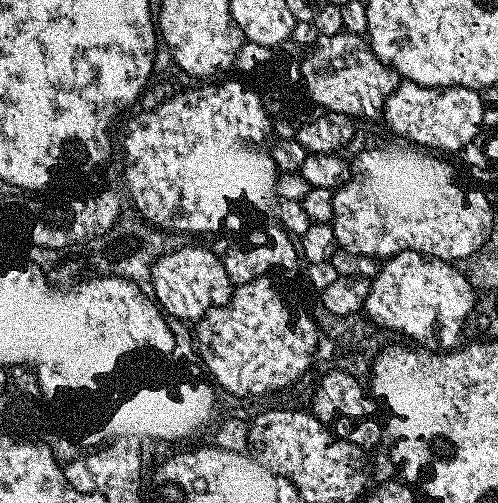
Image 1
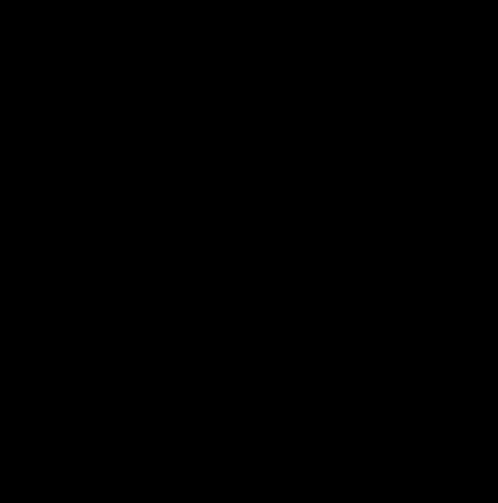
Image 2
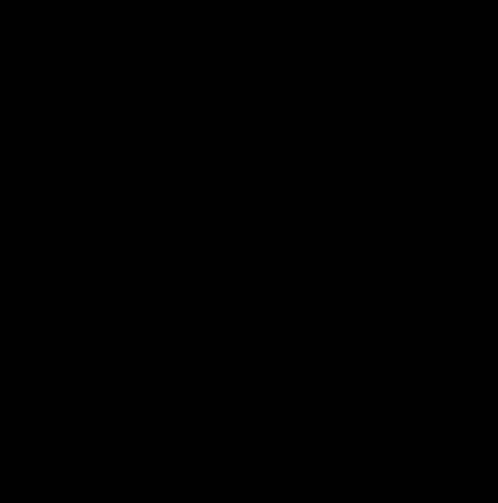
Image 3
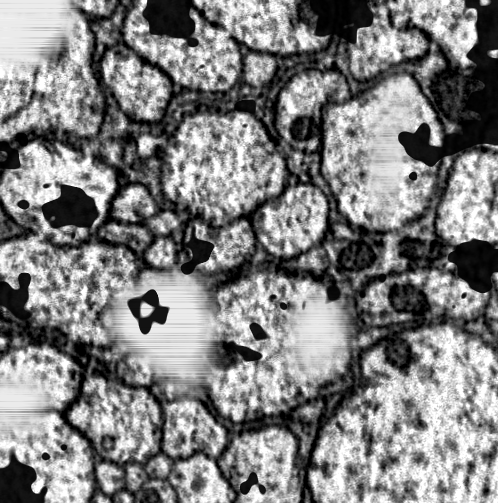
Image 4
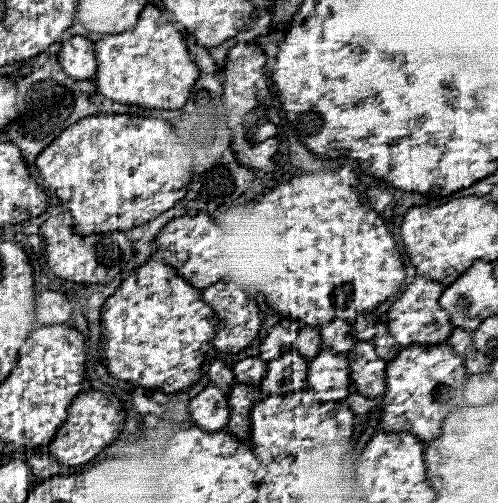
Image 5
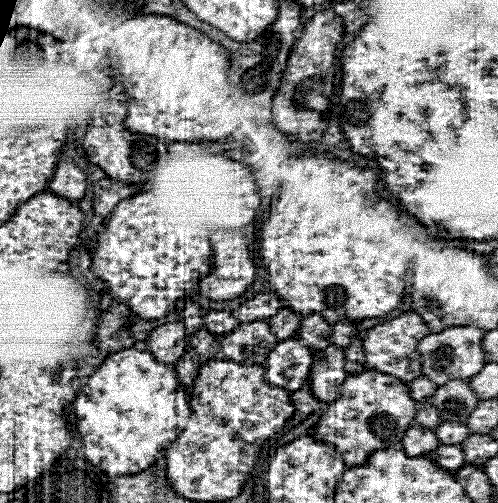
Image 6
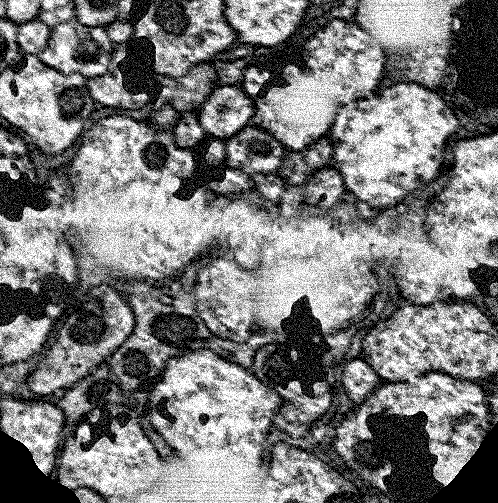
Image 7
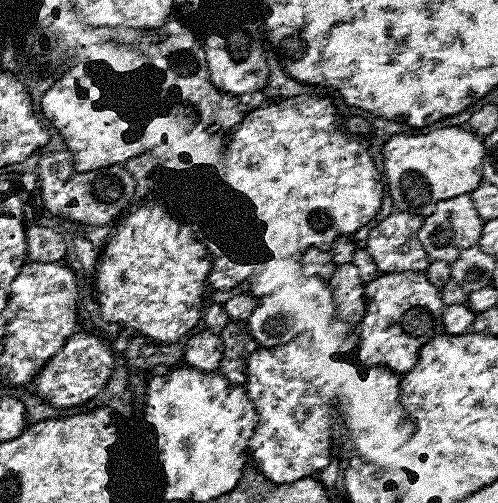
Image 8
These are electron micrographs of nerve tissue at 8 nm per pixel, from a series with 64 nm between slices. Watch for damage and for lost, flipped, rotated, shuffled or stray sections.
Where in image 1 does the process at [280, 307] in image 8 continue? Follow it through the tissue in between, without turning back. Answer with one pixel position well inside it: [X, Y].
[317, 204]

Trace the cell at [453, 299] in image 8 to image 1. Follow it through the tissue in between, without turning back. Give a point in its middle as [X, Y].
[328, 20]

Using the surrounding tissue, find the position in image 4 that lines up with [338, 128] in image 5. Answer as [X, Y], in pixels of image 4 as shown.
[388, 378]

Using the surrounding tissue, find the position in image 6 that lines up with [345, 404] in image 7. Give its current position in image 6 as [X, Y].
[67, 152]

